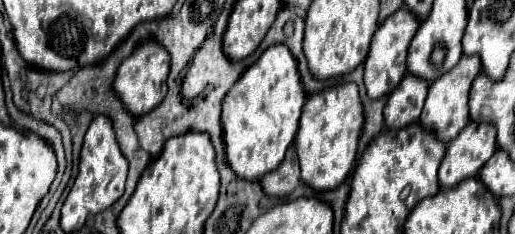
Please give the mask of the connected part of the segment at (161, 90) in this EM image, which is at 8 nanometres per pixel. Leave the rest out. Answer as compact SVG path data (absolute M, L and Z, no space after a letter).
M149 41L149 43L139 45L129 57L123 59L123 63L117 69L113 89L119 95L119 99L125 103L127 111L139 117L143 113L153 111L163 101L167 93L167 77L169 77L169 55L163 49L163 45Z

